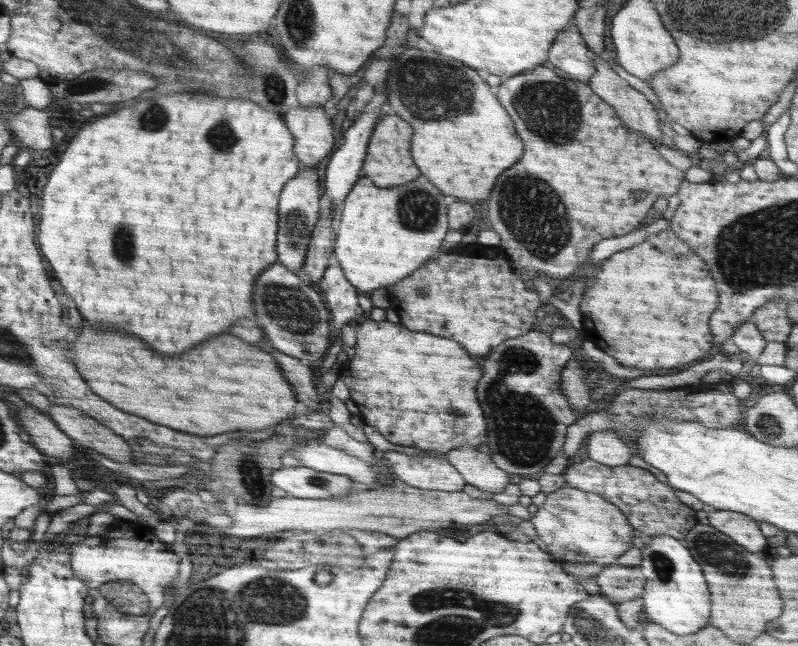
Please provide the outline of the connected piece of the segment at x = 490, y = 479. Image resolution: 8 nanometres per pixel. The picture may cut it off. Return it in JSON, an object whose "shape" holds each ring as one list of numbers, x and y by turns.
{"shape":[[471,447,453,448,444,454,447,461,463,476,466,483,484,491,487,495,504,491,516,480,492,462,485,453]]}

